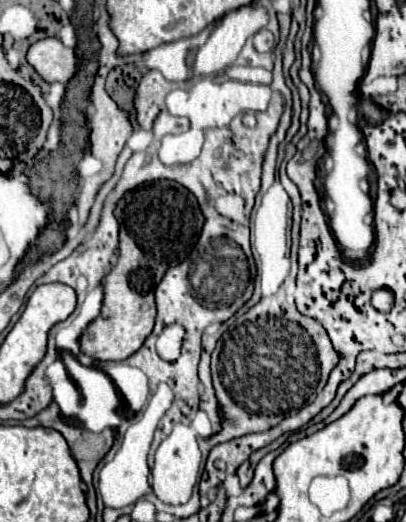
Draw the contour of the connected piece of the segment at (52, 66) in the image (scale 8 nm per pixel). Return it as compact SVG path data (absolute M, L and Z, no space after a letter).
M48 37L40 39L28 49L28 63L48 81L48 83L68 83L76 69L78 57L74 49L66 47L60 39Z

